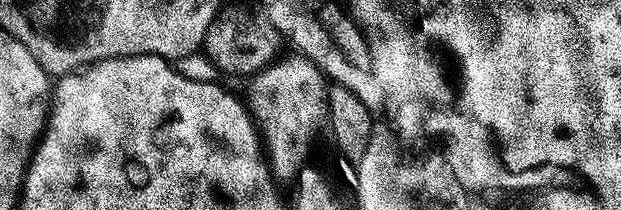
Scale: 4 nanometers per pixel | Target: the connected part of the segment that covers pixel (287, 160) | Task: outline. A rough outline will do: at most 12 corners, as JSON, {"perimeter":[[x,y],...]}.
{"perimeter":[[299,53],[251,76],[246,106],[277,180],[295,180],[328,117]]}

